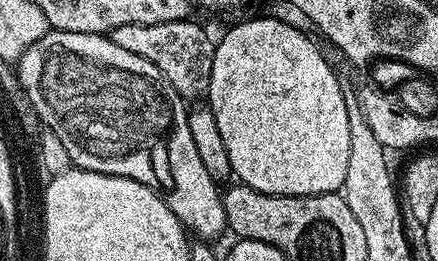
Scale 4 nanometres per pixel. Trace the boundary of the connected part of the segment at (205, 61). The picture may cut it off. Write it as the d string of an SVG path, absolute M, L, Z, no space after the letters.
M181 19L179 23L161 23L160 25L120 25L110 32L109 39L120 49L128 49L128 53L136 53L136 57L144 57L144 61L152 61L160 73L176 89L183 100L198 101L210 89L212 73L212 57L215 44L210 43L206 31L200 24L190 19Z

